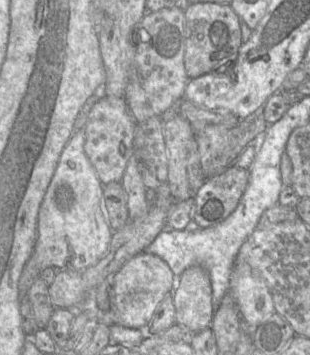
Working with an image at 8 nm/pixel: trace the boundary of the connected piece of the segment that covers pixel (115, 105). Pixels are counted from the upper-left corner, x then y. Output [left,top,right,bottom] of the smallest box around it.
[84,95,136,183]

